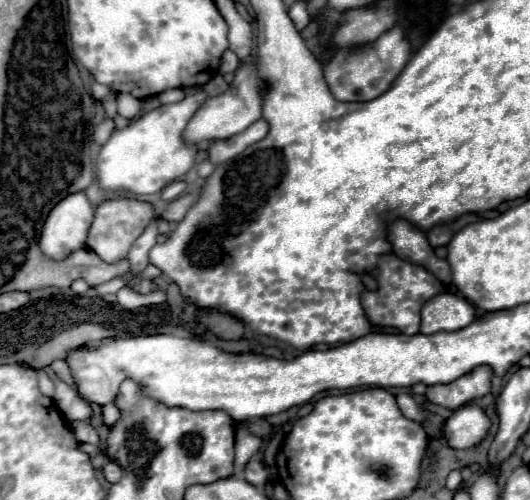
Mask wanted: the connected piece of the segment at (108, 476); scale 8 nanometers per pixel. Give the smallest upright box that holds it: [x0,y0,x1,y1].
[103,462,123,484]

